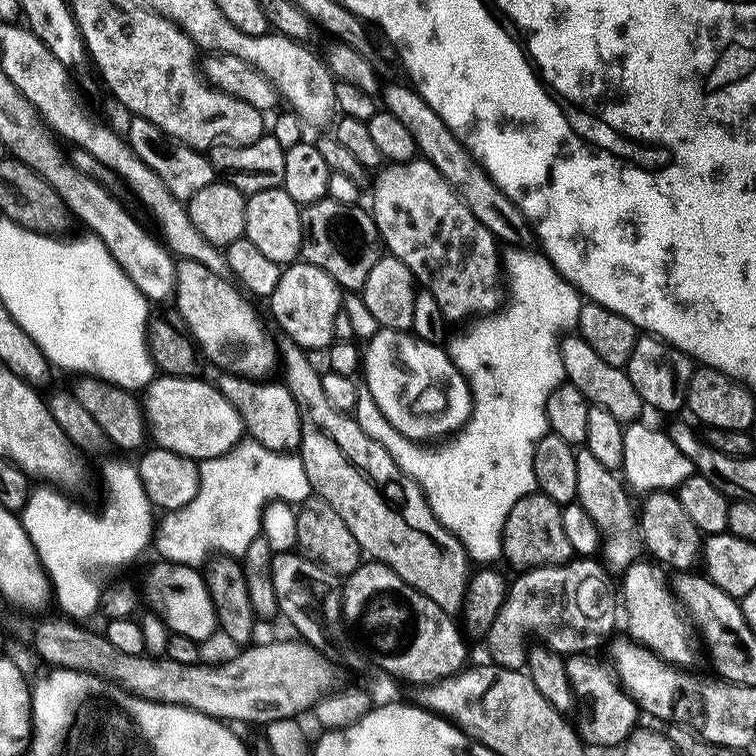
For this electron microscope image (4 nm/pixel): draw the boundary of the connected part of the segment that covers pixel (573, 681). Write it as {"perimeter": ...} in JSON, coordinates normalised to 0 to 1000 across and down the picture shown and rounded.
{"perimeter":[[[757,865],[746,874],[759,922],[762,972],[778,987],[790,984],[794,989],[810,989],[813,984],[815,988],[824,985],[844,958],[841,927],[820,909],[820,901],[803,877],[792,878],[786,869],[772,866],[778,865]]]}

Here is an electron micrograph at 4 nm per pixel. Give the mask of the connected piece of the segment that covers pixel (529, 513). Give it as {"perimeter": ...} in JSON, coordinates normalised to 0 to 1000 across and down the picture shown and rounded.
{"perimeter":[[[713,648],[680,664],[680,675],[675,675],[667,692],[664,722],[665,739],[672,739],[683,754],[746,749],[759,735],[754,712],[749,712],[749,696],[743,696],[742,668],[718,656]]]}

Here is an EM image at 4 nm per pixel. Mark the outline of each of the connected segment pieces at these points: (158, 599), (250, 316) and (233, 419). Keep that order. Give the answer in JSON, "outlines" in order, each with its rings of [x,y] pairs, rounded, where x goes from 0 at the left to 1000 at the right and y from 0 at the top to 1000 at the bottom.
{"outlines":[[[[212,743],[192,765],[190,783],[201,798],[200,808],[210,812],[228,836],[261,849],[271,849],[280,840],[287,840],[286,803],[270,772],[269,761],[261,753],[250,751],[246,746]]],[[[238,344],[233,352],[230,398],[238,406],[247,438],[274,480],[276,476],[283,485],[291,487],[286,489],[303,497],[348,504],[358,499],[354,496],[365,484],[368,487],[368,455],[365,460],[361,435],[349,430],[348,421],[332,402],[335,398],[306,369],[296,369],[302,368],[290,360],[279,360],[262,347]]],[[[208,496],[188,524],[194,570],[210,591],[261,611],[303,598],[324,575],[315,542],[279,507],[266,500]]]]}

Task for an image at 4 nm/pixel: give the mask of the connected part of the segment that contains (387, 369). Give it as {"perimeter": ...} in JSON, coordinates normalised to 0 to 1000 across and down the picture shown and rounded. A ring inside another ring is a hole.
{"perimeter":[[[520,434],[499,437],[479,466],[480,497],[487,507],[483,508],[484,517],[495,526],[500,542],[505,542],[509,553],[534,577],[561,579],[565,571],[577,571],[586,561],[593,574],[602,573],[612,566],[624,545],[624,520],[597,471],[583,456],[558,452],[540,439],[522,439]]]}

